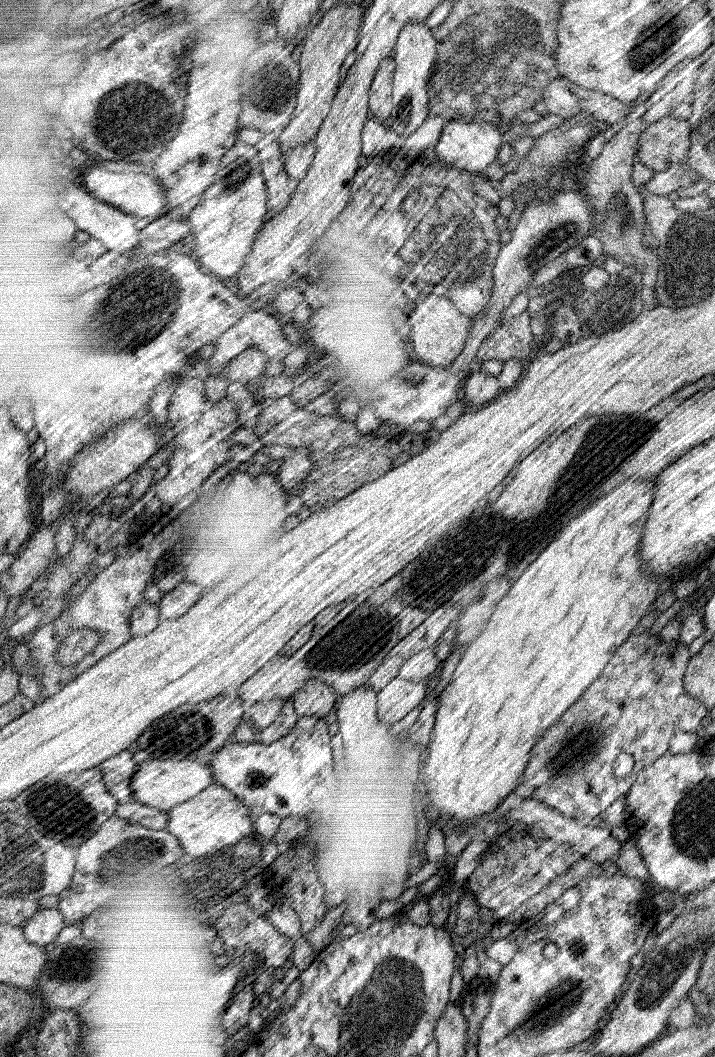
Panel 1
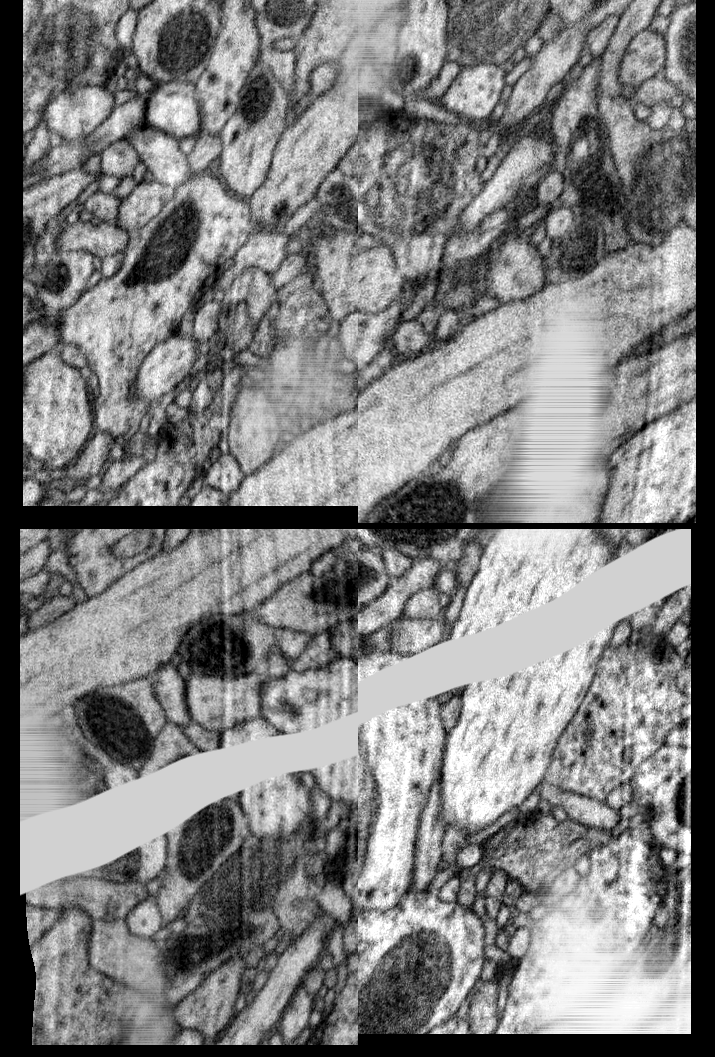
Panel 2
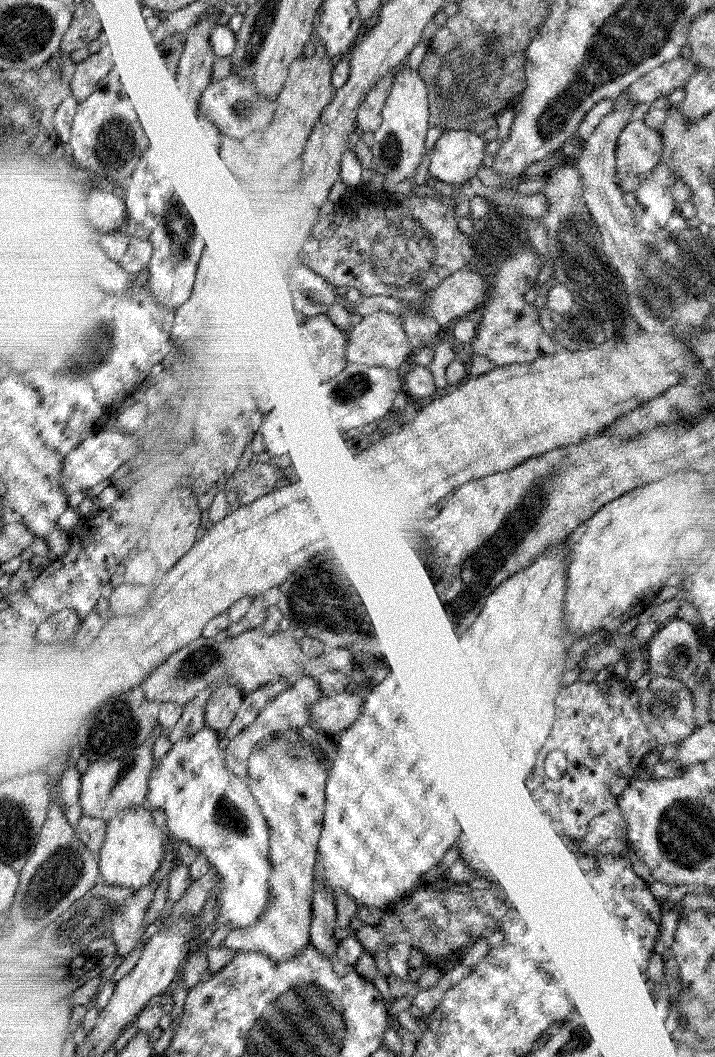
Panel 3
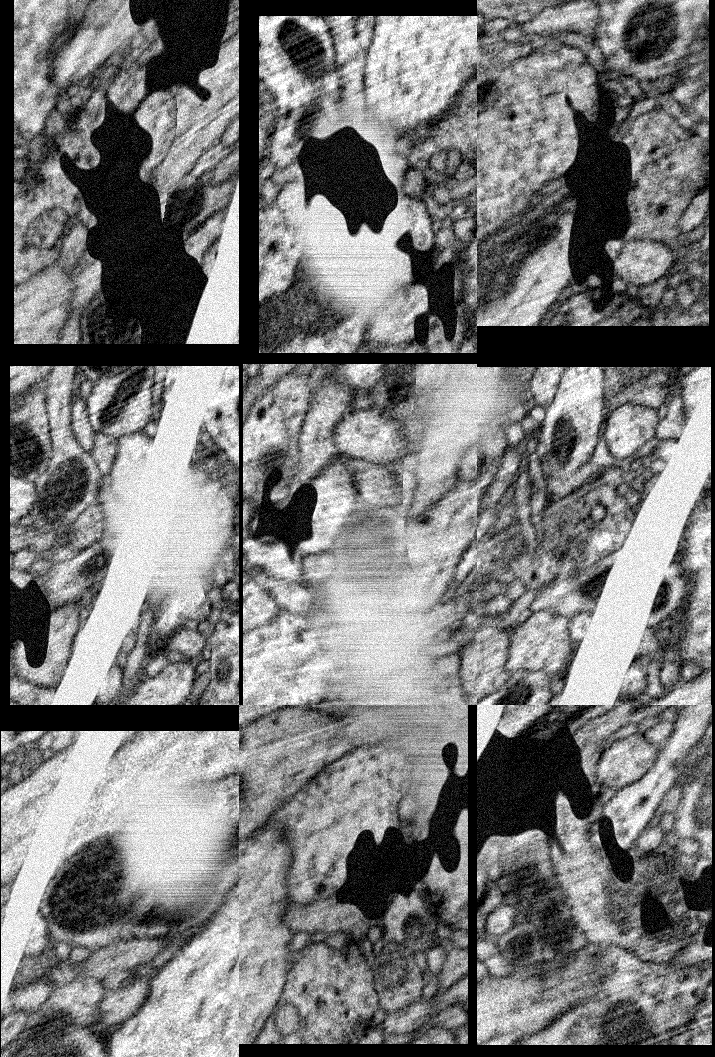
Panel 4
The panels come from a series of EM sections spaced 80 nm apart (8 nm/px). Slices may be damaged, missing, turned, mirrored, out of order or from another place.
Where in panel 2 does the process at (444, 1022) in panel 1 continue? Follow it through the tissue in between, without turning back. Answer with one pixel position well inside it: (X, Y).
(483, 1019)

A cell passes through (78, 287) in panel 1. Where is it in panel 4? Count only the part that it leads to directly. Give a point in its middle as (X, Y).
(251, 606)

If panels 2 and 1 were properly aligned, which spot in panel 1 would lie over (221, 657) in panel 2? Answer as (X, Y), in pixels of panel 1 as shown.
(186, 740)

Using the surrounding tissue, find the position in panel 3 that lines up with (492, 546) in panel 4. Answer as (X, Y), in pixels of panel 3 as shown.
(323, 252)

